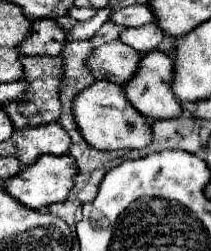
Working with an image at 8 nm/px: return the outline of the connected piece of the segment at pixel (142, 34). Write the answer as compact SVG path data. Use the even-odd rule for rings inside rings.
M151 22L151 24L145 24L145 26L141 26L141 28L123 28L123 30L119 32L119 40L121 40L123 44L131 46L133 50L141 52L141 54L157 48L159 42L163 40L163 36L165 36L165 34L161 32L161 28L155 26L153 22Z

